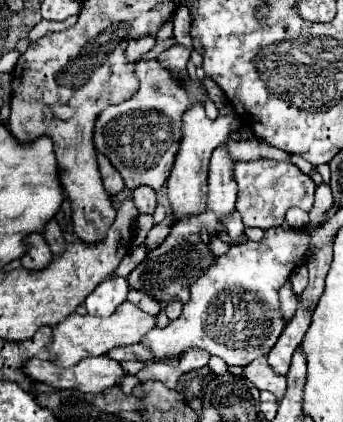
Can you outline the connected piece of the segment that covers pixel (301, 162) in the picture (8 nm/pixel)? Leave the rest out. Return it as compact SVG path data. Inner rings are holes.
M292 154L292 162L304 172L304 174L308 174L316 184L320 184L320 180L322 180L322 176L316 172L316 168L314 166L310 166L304 158L300 158L300 156L296 156L296 154Z

